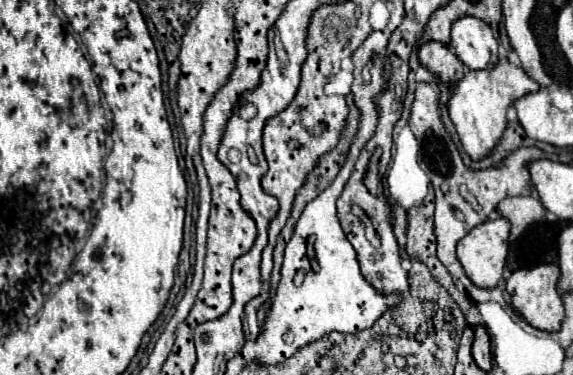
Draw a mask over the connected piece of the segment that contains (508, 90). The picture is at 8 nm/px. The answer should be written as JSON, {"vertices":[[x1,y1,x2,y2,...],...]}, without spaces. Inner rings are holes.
{"vertices":[[500,58,496,66,488,70,470,70,460,80,450,84,448,112,458,130,462,146,472,160,484,158,492,150,492,146,498,142,498,138,506,128,506,110,512,106,512,102,538,88,540,86,520,66,512,64,508,58]]}

